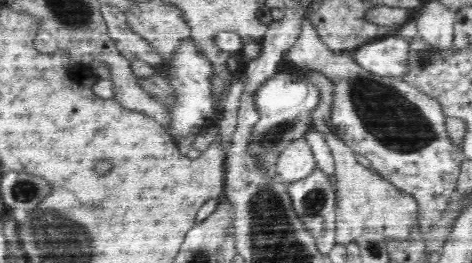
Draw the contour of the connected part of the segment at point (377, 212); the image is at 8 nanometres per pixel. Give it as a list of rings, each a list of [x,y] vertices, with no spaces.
[[[338,136],[328,142],[335,161],[335,212],[332,221],[336,224],[335,241],[347,245],[364,231],[374,231],[387,239],[407,239],[414,230],[419,230],[418,201],[410,193],[400,190],[381,174],[357,162],[356,154]]]

